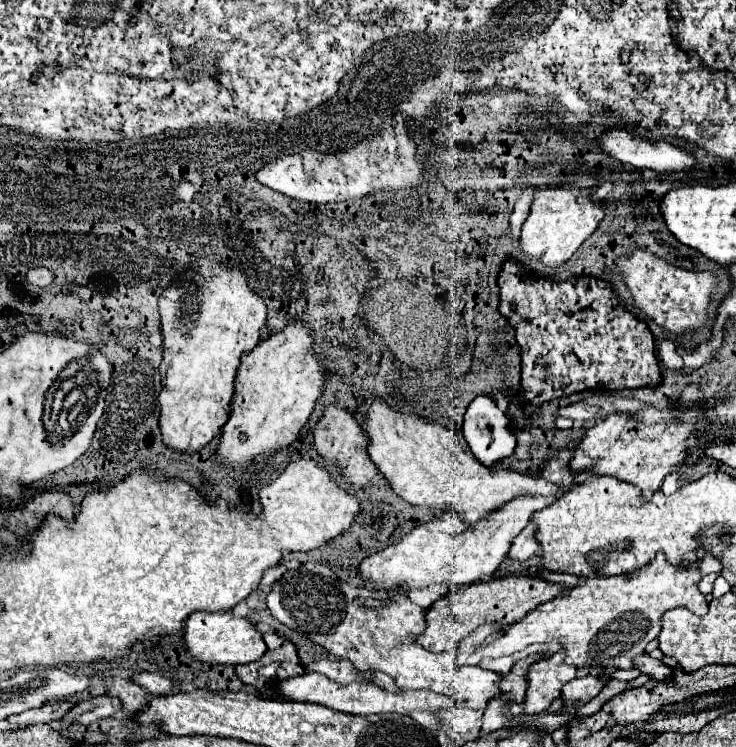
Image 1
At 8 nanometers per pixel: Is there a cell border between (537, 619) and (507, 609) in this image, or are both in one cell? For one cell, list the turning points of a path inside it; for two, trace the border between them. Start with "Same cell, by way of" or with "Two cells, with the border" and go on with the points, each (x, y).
Two cells, with the border (496, 634), (508, 629), (508, 626), (519, 622), (532, 610), (535, 610), (537, 605), (553, 600), (558, 594), (565, 592), (566, 589)

